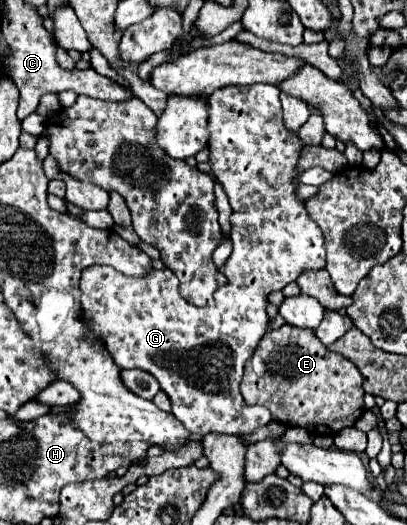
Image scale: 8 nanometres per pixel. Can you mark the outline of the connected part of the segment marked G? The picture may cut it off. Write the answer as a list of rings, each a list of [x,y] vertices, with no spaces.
[[[251,84],[251,86],[223,86],[219,90],[215,90],[211,96],[209,96],[209,120],[207,120],[207,126],[209,126],[209,166],[211,166],[211,174],[215,176],[215,180],[223,186],[227,198],[229,198],[229,204],[233,208],[231,212],[231,242],[233,242],[233,254],[229,256],[229,260],[225,262],[223,266],[223,274],[227,276],[227,286],[221,286],[217,288],[215,292],[215,306],[205,306],[205,308],[197,308],[189,302],[185,302],[181,296],[179,296],[179,282],[177,282],[177,276],[171,272],[171,270],[151,270],[151,274],[145,274],[145,276],[125,276],[121,274],[119,270],[115,270],[113,266],[91,266],[87,270],[83,270],[81,274],[81,310],[83,310],[83,322],[87,322],[87,328],[91,330],[91,334],[95,334],[95,338],[99,338],[105,346],[107,346],[107,352],[111,354],[113,362],[119,366],[119,368],[141,368],[141,370],[147,370],[149,374],[153,374],[161,386],[161,390],[169,396],[171,400],[171,414],[175,414],[175,418],[191,432],[191,434],[197,434],[197,436],[205,436],[209,432],[217,432],[217,434],[243,434],[243,432],[251,432],[259,426],[265,426],[269,424],[273,418],[271,418],[271,412],[269,408],[263,408],[263,406],[247,406],[243,402],[243,396],[239,392],[239,382],[241,382],[241,376],[243,376],[243,366],[245,362],[249,360],[249,356],[255,352],[255,346],[259,344],[259,340],[263,338],[265,330],[269,328],[269,318],[267,318],[267,312],[265,312],[265,304],[267,304],[267,296],[275,290],[283,290],[287,284],[295,282],[299,274],[303,274],[305,270],[319,270],[319,268],[325,268],[325,240],[323,240],[323,234],[317,226],[317,222],[311,220],[311,216],[307,214],[307,208],[305,208],[305,202],[297,196],[297,176],[301,174],[297,162],[299,162],[299,156],[301,156],[301,150],[303,150],[303,140],[299,138],[299,134],[291,134],[291,130],[287,130],[283,126],[283,114],[281,114],[281,100],[279,100],[279,88],[273,86],[273,84]]]

